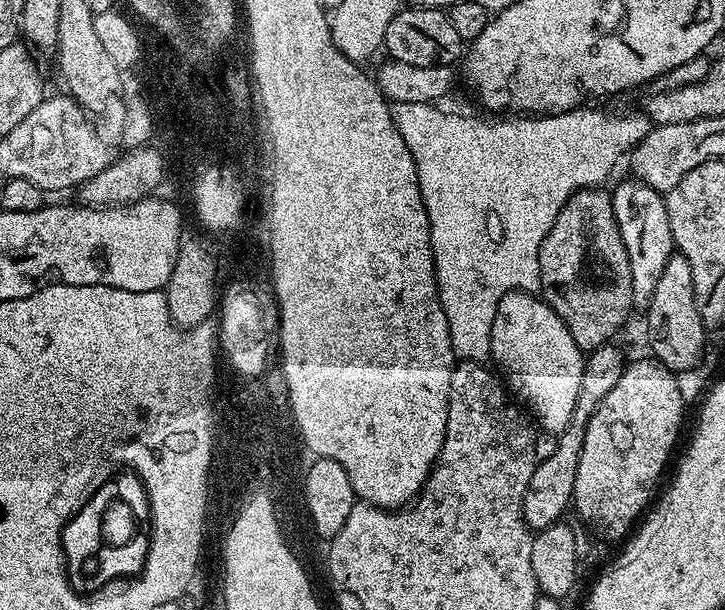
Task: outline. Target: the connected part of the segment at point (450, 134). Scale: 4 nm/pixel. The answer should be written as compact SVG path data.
M402 102L392 104L392 120L396 124L398 134L406 142L410 154L418 170L418 186L422 194L422 202L426 206L426 218L430 222L430 242L432 243L432 257L436 267L436 289L442 302L442 310L446 314L446 322L450 330L450 342L453 353L460 360L474 360L484 362L492 354L492 327L494 314L498 310L498 302L508 292L540 292L540 247L550 234L550 226L554 226L554 218L566 206L566 202L576 192L584 188L595 188L603 185L604 179L616 168L620 155L631 153L642 138L646 138L650 127L647 115L640 116L611 116L608 112L599 112L596 108L581 106L573 112L560 112L557 116L537 115L535 118L488 118L479 120L476 116L455 116L452 112L443 112L436 104L411 104Z

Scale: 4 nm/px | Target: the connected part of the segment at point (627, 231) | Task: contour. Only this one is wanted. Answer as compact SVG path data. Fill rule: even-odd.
M627 178L616 189L611 189L614 218L618 222L618 234L622 236L622 246L626 248L626 258L630 262L630 290L632 307L647 309L654 294L659 275L666 262L674 255L674 245L670 234L670 218L666 214L666 202L661 193L655 192L641 180Z

